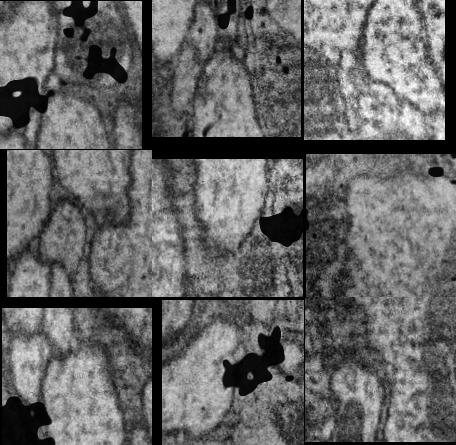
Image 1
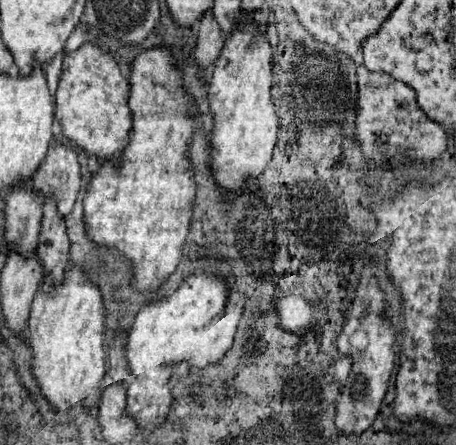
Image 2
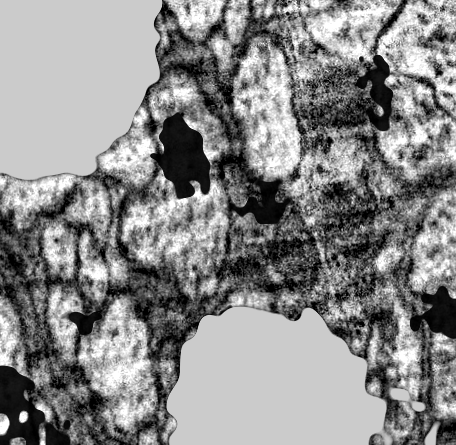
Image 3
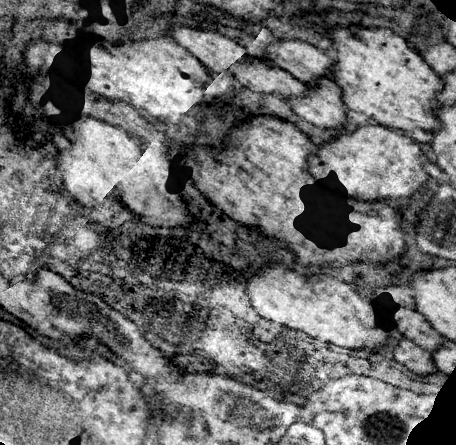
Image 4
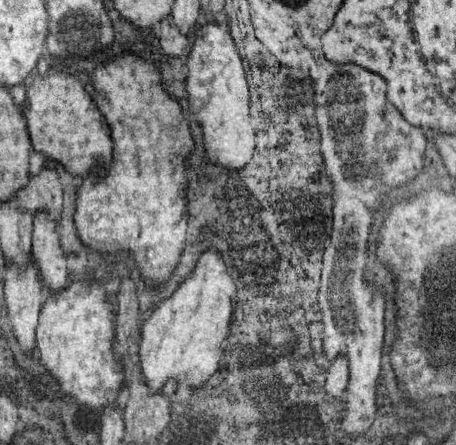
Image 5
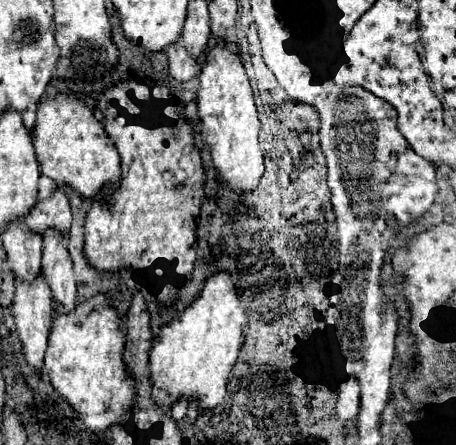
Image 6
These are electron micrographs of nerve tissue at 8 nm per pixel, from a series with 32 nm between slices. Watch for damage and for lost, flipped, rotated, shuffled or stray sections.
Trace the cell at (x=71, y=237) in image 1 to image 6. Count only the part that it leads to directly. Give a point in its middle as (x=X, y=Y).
(x=49, y=213)

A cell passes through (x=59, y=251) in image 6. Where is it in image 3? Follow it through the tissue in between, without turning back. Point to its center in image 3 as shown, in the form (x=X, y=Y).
(x=93, y=281)

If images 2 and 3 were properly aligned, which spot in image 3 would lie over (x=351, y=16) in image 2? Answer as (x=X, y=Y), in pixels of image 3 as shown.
(x=362, y=21)

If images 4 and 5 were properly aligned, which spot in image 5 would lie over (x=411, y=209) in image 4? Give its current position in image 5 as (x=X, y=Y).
(x=87, y=73)

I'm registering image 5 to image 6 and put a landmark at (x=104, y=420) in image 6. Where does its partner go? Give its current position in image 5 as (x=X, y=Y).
(x=95, y=391)

